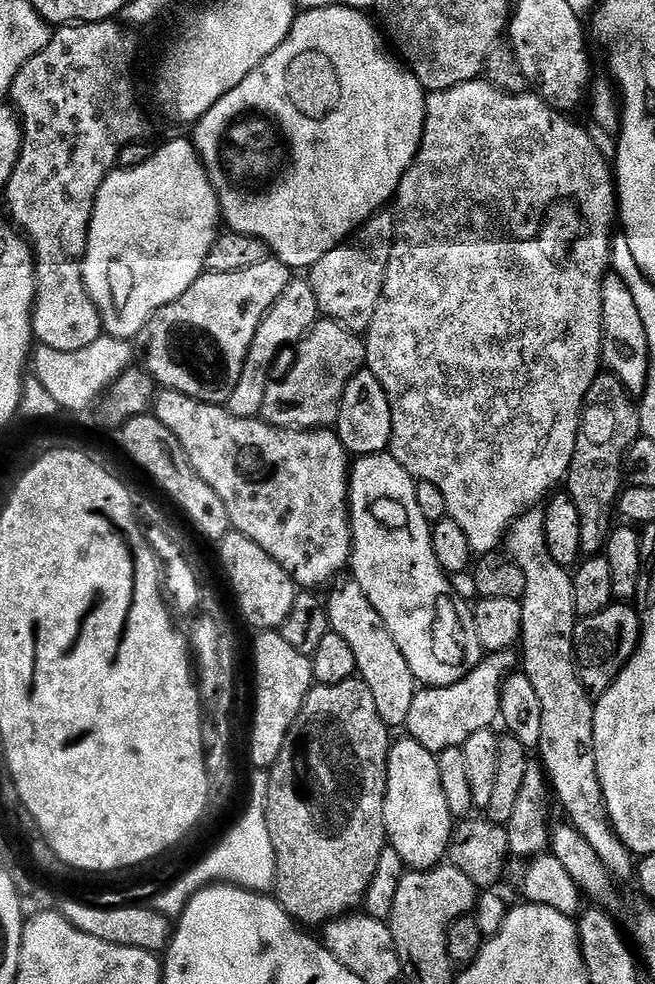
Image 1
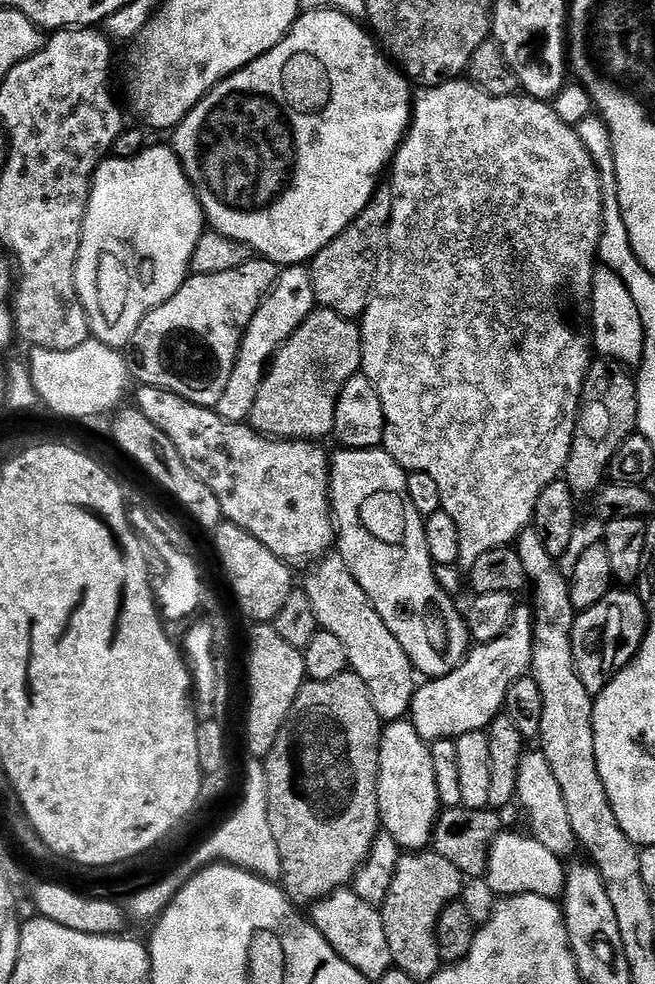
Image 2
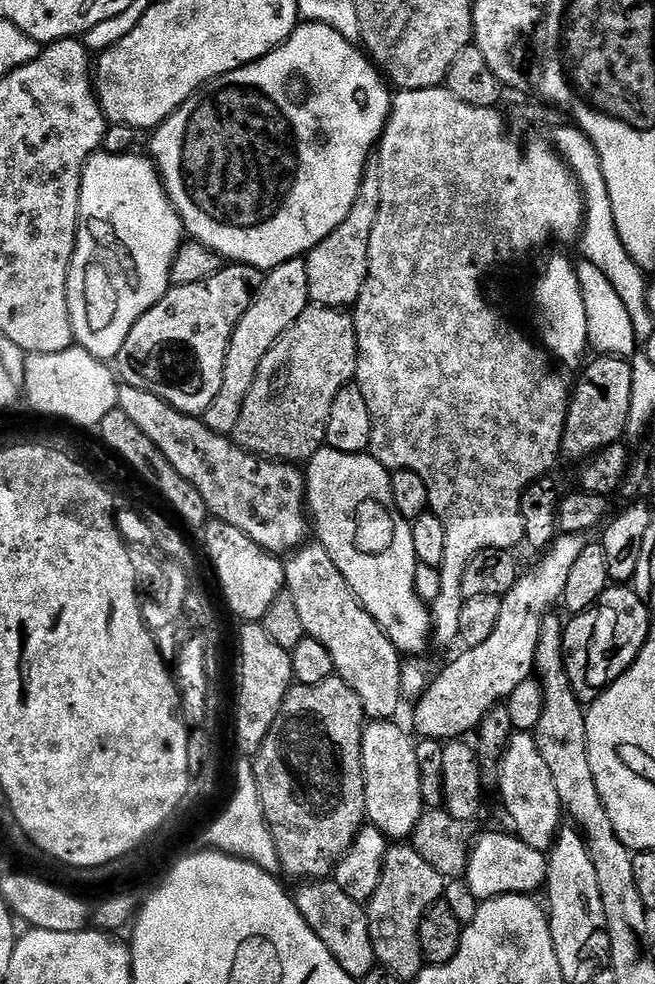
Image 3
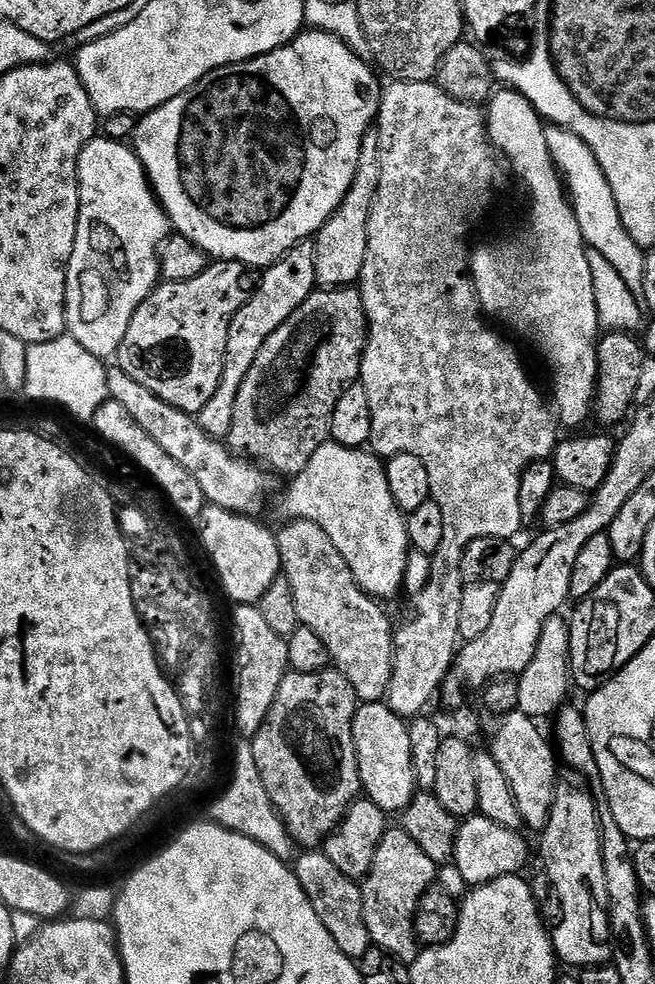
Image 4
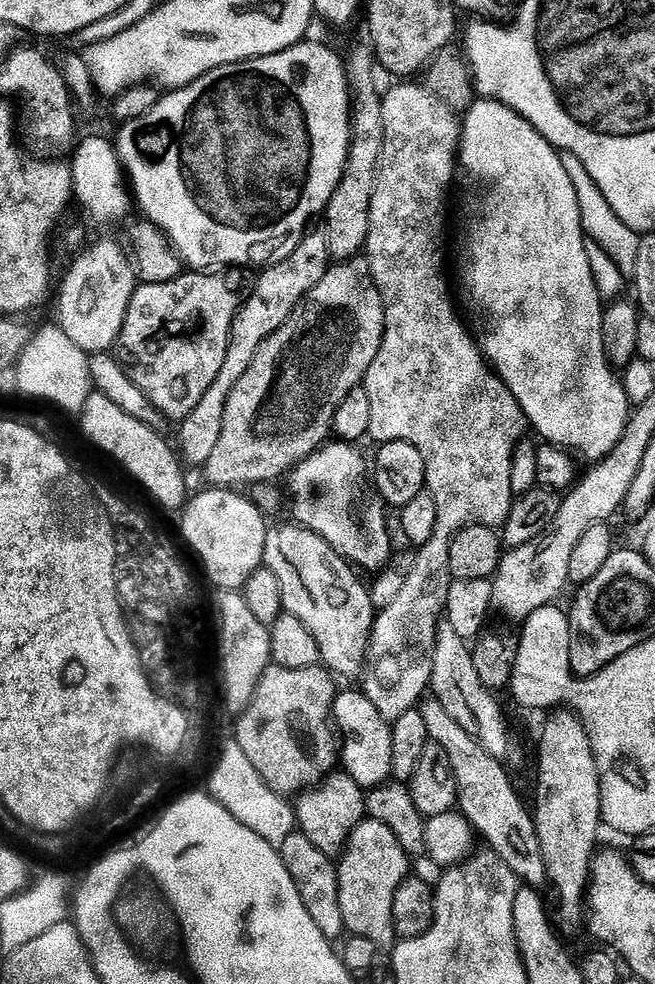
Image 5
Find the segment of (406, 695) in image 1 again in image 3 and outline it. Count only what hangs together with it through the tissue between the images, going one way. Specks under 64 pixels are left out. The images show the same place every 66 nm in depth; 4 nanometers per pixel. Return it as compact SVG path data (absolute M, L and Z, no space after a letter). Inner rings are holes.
M305 543L289 556L292 557L287 557L284 566L284 582L298 605L305 633L321 640L330 650L336 672L359 694L369 717L395 717L403 697L400 649L354 594L323 544Z

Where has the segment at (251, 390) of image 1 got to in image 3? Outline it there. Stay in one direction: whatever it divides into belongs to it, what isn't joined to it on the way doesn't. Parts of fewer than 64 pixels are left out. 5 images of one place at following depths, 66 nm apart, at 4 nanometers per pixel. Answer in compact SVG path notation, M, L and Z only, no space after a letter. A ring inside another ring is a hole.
M303 259L288 260L282 266L271 269L261 279L256 289L252 304L242 315L241 320L230 338L230 346L226 352L226 370L222 379L222 390L218 390L218 398L210 402L206 413L207 419L228 420L234 422L242 414L242 402L246 402L246 394L250 394L250 386L254 386L254 378L260 369L262 358L290 330L294 322L298 322L301 314L308 309L310 303L310 278L308 266Z

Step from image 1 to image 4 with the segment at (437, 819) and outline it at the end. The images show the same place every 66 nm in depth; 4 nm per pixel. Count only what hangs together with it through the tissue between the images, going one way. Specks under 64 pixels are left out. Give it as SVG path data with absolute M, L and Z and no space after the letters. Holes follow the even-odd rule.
M384 702L361 703L354 714L352 737L356 743L356 761L360 763L360 783L386 814L403 813L418 792L408 731L405 717Z

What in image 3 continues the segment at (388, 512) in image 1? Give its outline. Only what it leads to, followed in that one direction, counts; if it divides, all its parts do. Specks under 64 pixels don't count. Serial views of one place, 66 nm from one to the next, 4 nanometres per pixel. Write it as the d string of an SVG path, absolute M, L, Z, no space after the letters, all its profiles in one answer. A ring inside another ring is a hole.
M329 444L321 445L306 464L306 504L314 521L315 535L316 532L320 535L319 543L332 555L364 607L383 626L401 653L422 653L433 635L432 609L416 586L416 572L421 563L416 558L409 517L396 505L390 468L370 452L344 452Z

